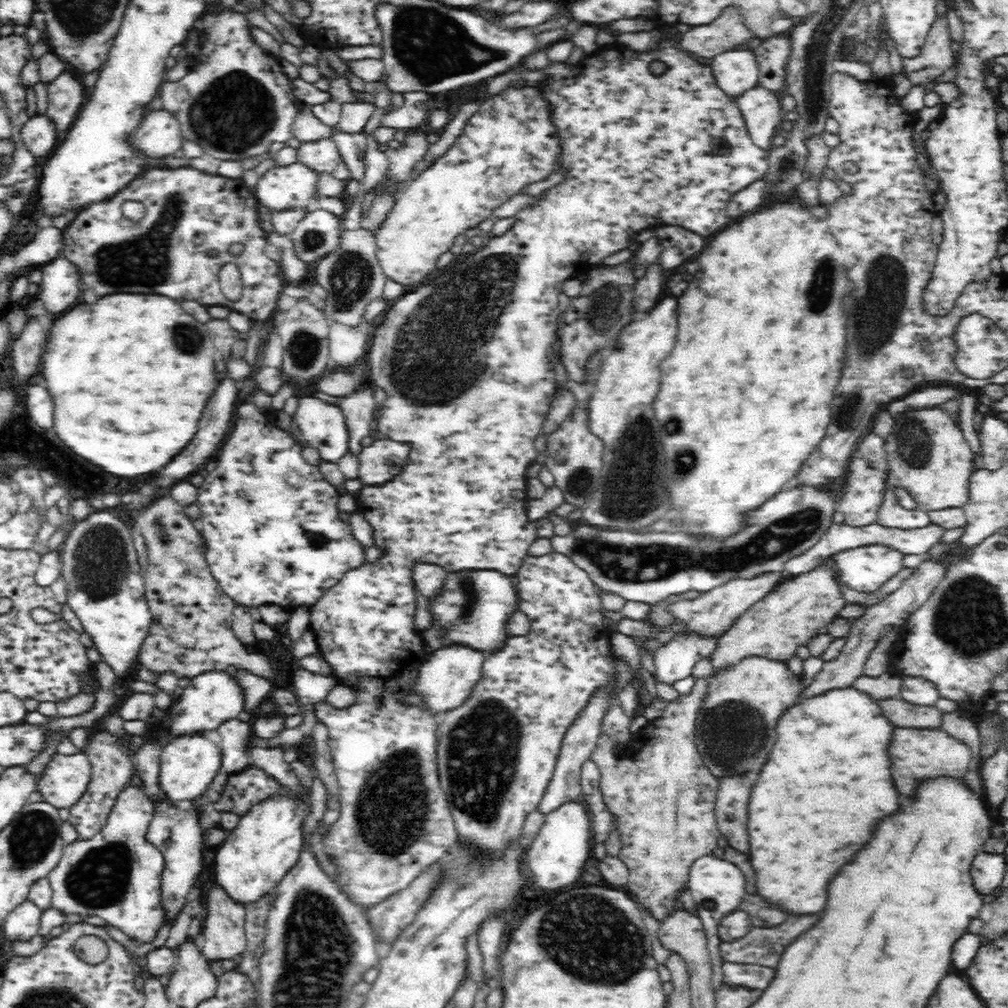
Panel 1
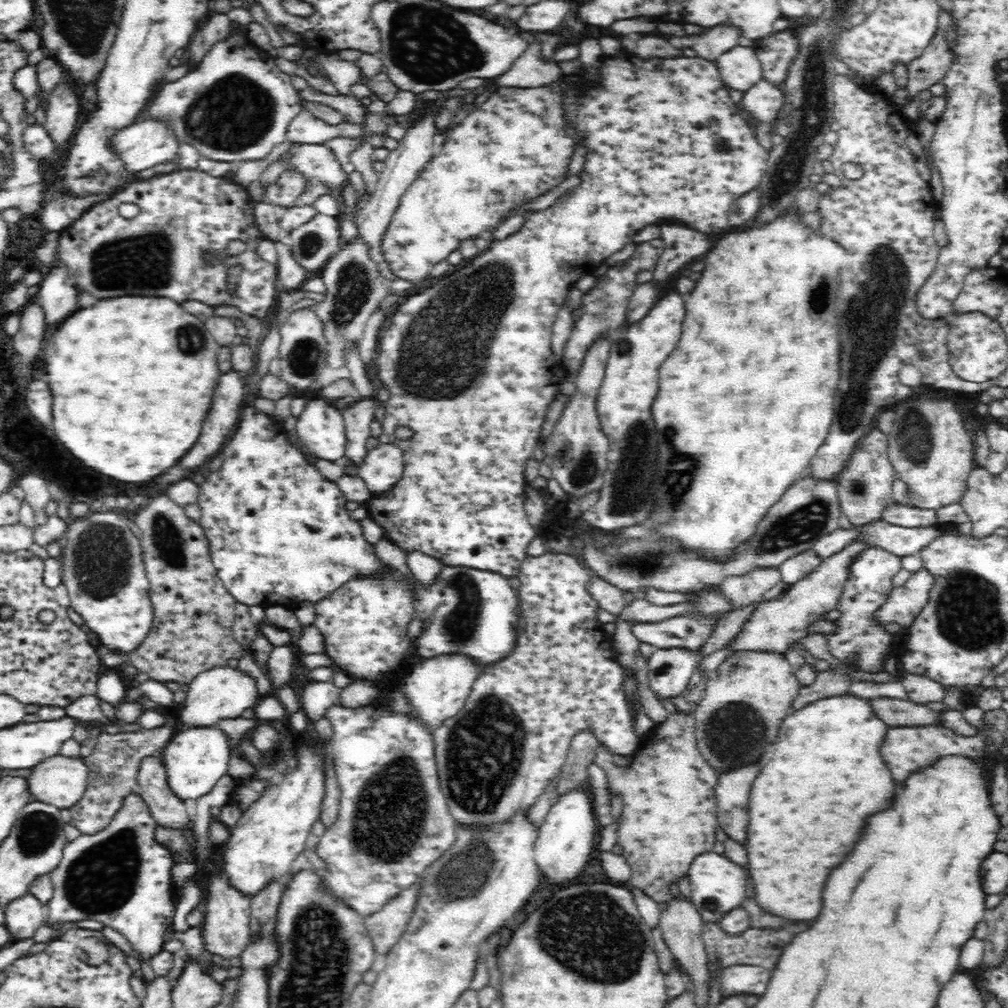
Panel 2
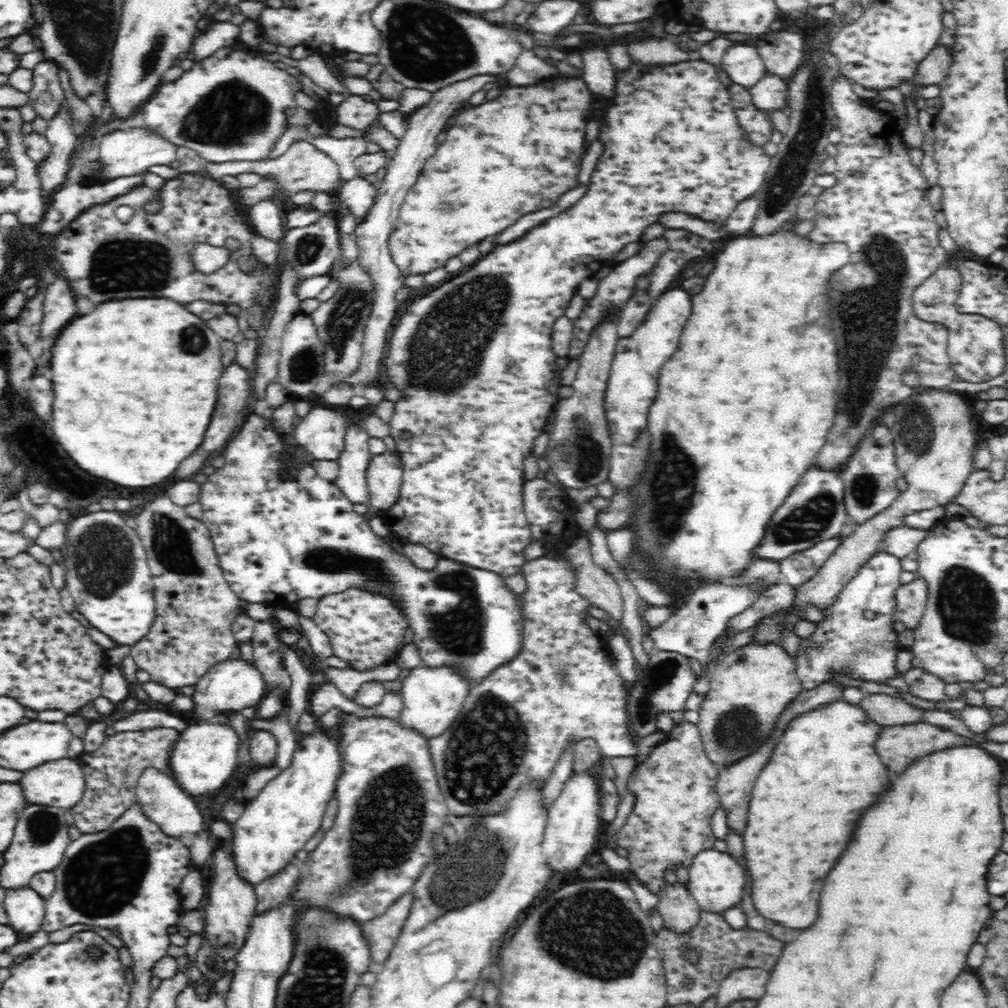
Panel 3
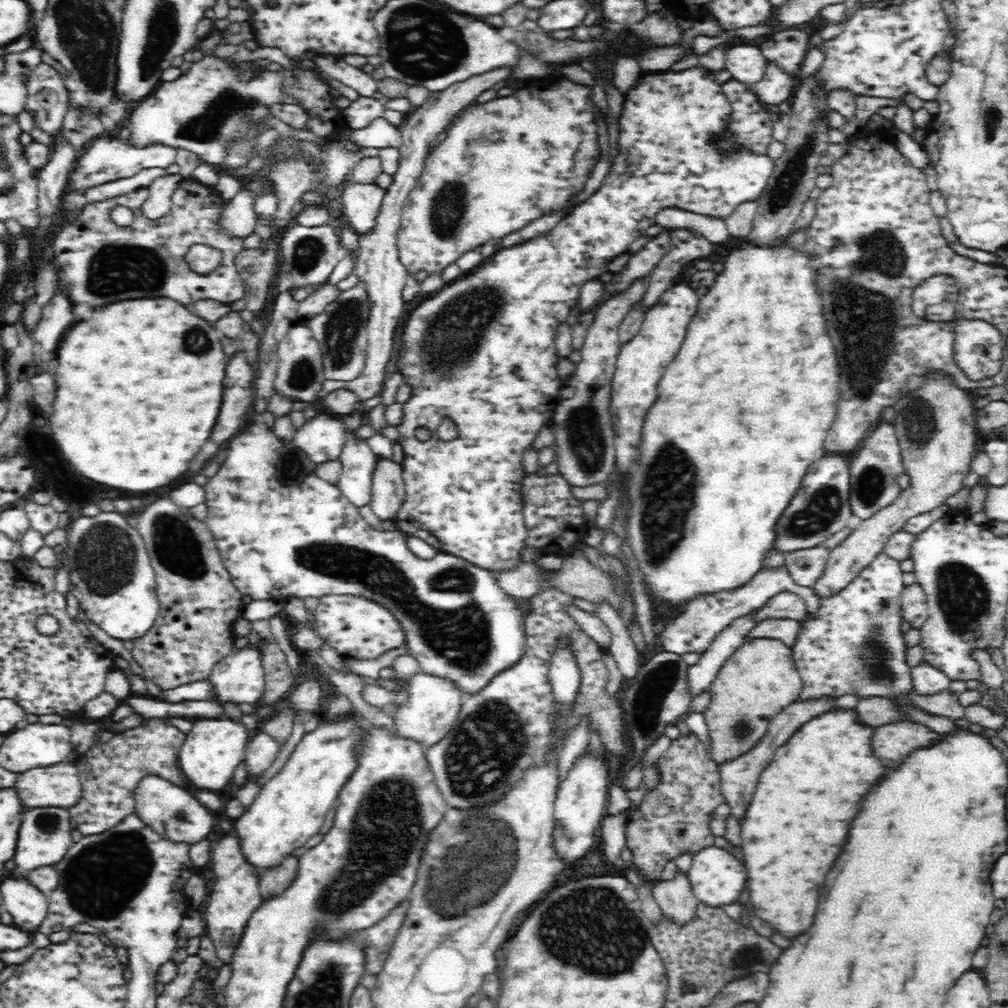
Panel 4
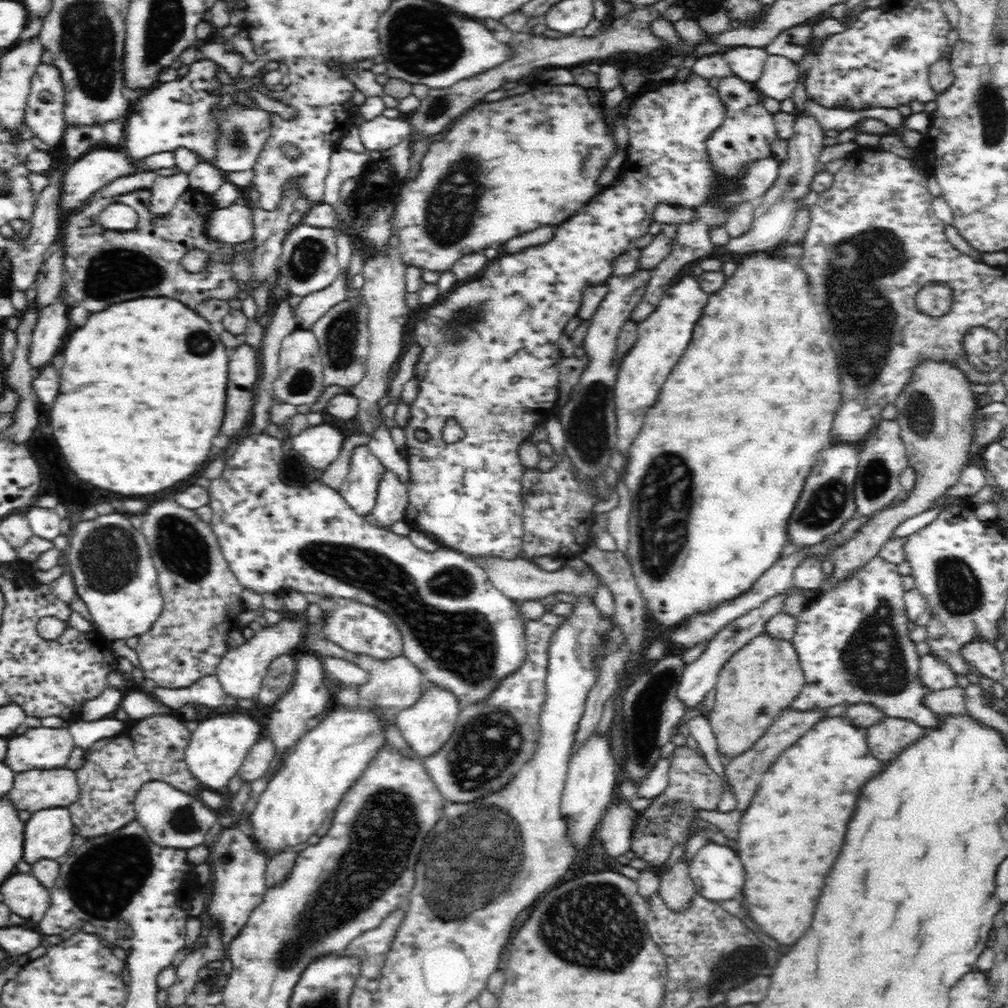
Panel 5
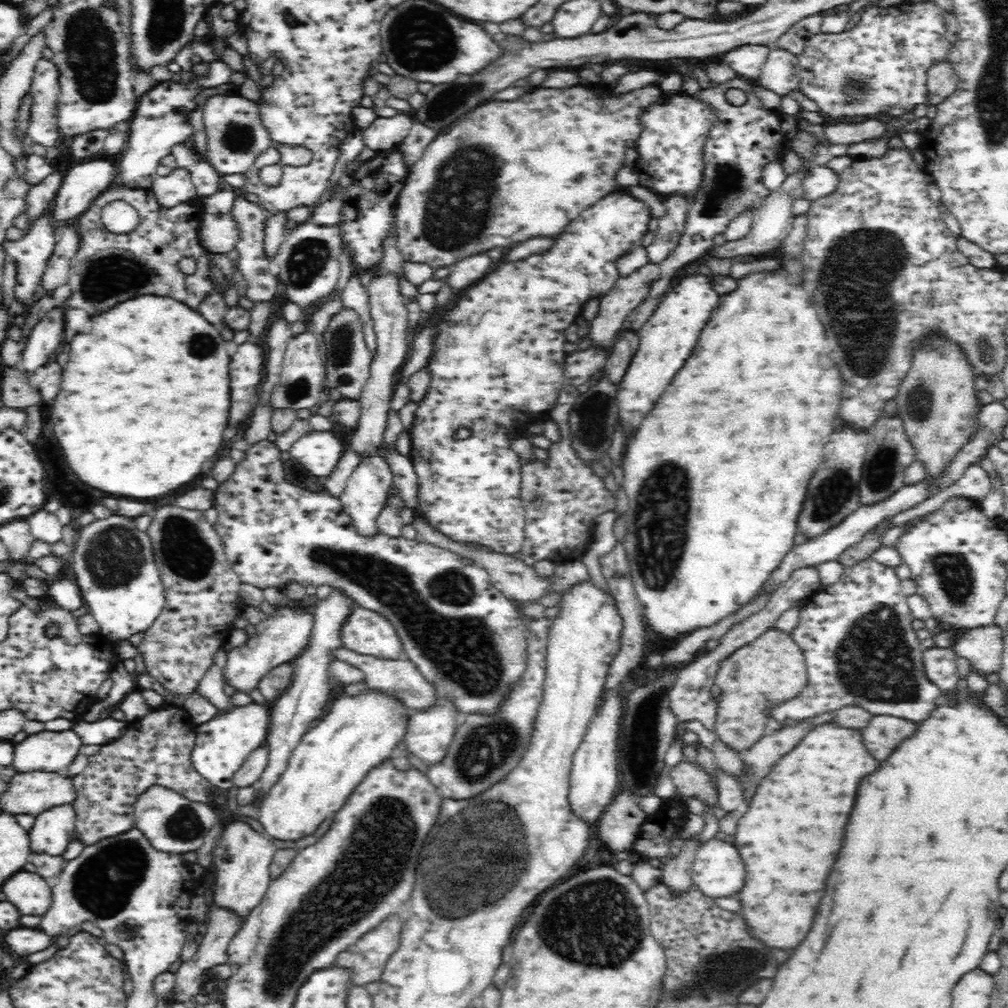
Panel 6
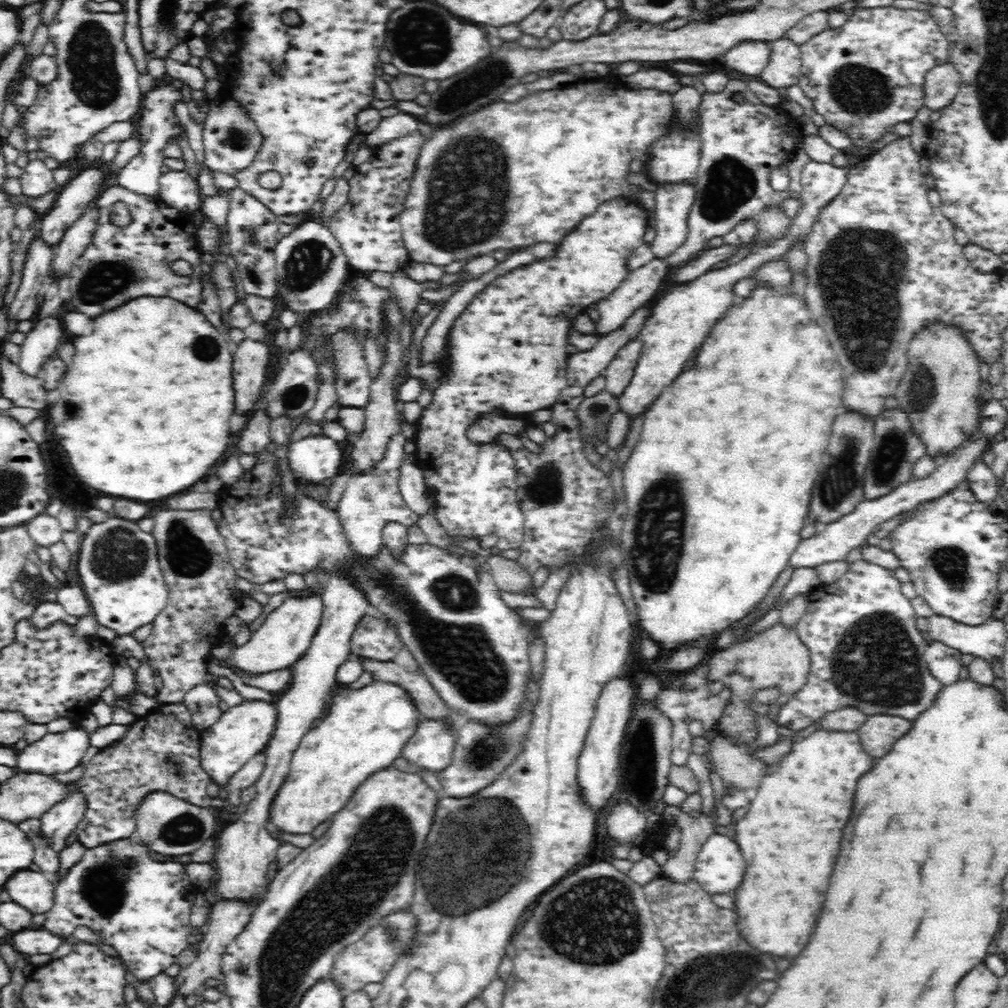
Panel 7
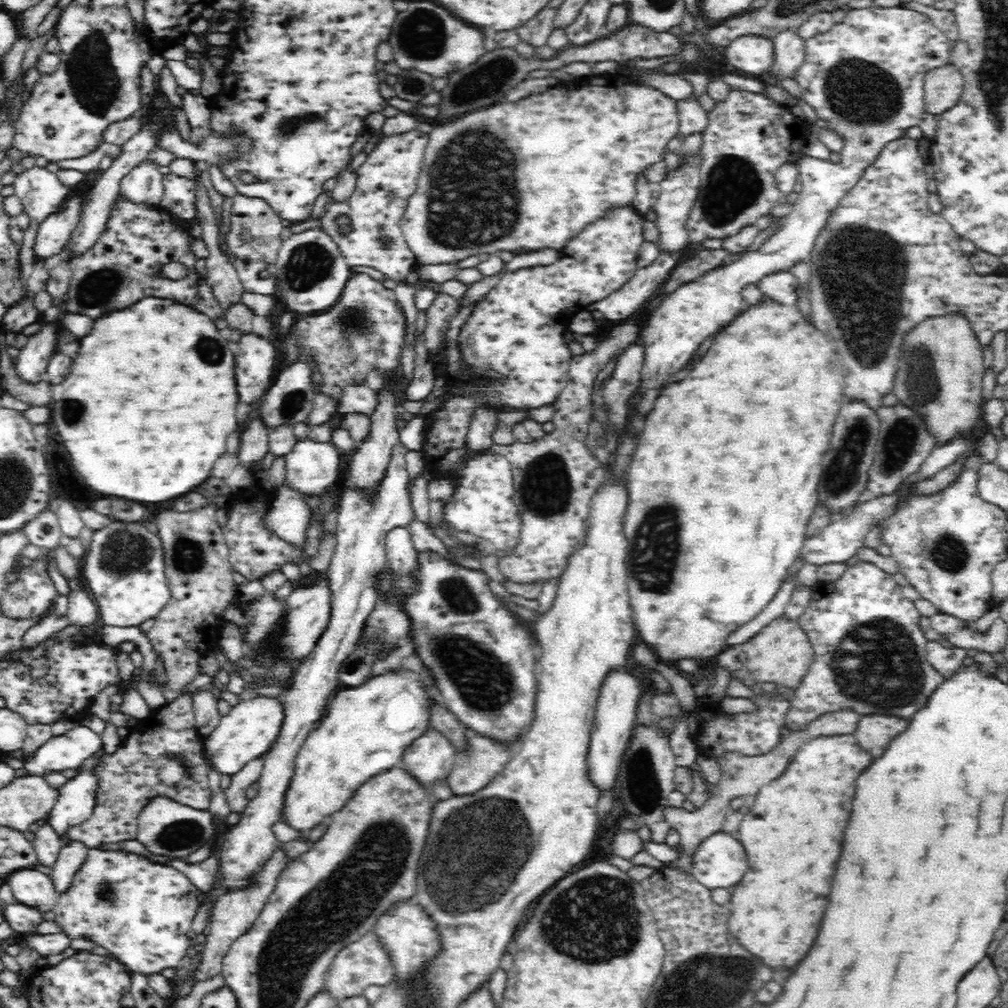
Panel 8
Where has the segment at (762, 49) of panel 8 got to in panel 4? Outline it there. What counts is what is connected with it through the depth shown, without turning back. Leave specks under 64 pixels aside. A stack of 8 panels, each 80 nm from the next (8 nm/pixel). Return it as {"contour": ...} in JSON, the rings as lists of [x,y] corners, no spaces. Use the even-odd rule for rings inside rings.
{"contour":[[[736,45],[725,52],[726,70],[749,86],[764,76],[766,63],[766,56],[755,45]]]}

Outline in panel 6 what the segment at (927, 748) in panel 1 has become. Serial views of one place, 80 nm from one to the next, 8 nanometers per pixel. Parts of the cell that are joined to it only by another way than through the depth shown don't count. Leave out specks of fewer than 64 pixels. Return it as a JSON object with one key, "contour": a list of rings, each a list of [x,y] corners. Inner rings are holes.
{"contour":[[[872,715],[870,722],[868,722],[868,726],[862,728],[862,740],[864,740],[868,752],[870,752],[874,758],[884,760],[884,756],[888,756],[888,752],[892,752],[892,748],[896,748],[901,740],[909,737],[916,727],[916,723],[896,716]]]}

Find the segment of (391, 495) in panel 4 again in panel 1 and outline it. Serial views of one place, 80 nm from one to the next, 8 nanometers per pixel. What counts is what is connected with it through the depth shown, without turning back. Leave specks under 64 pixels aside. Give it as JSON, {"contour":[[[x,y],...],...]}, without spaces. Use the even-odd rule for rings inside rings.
{"contour":[[[388,439],[370,440],[358,456],[359,478],[365,485],[392,482],[402,472],[409,455],[409,444]]]}

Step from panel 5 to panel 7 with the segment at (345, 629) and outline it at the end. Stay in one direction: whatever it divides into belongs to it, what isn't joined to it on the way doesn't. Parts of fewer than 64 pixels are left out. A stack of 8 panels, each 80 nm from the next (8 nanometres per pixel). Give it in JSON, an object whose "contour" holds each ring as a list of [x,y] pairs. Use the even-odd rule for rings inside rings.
{"contour":[[[375,611],[360,620],[351,643],[354,655],[380,662],[392,661],[404,646],[396,629],[376,617]]]}

